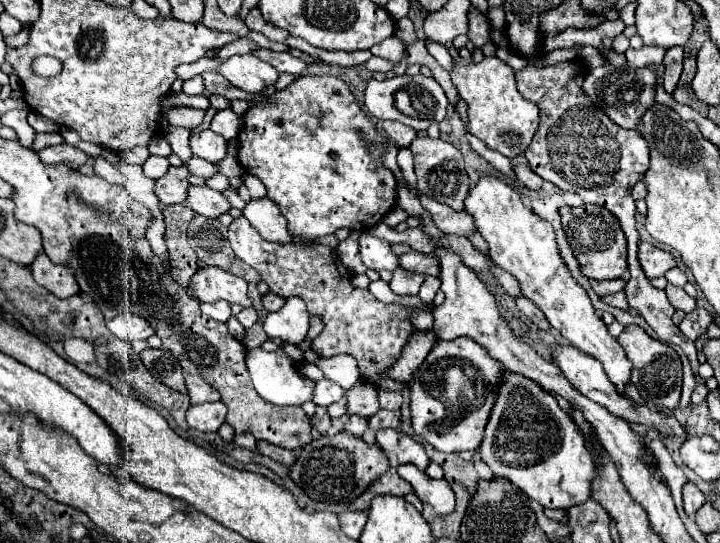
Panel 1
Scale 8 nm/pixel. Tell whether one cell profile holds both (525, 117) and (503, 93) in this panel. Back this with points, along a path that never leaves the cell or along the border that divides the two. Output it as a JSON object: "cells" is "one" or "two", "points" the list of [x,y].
{"cells":"one","points":[[510,108]]}

